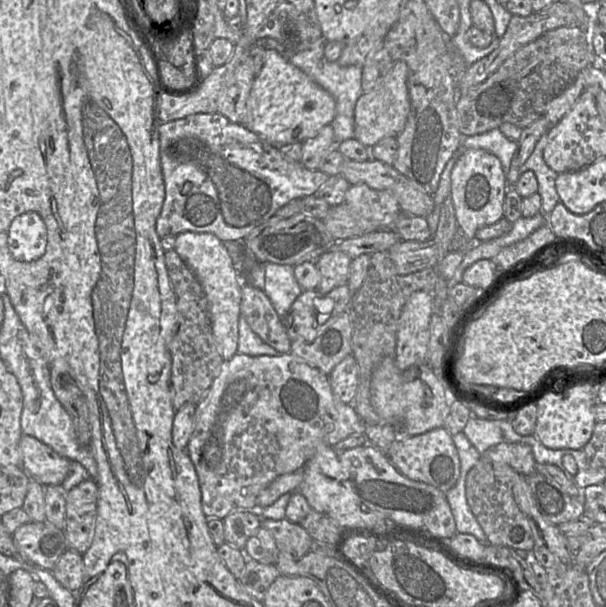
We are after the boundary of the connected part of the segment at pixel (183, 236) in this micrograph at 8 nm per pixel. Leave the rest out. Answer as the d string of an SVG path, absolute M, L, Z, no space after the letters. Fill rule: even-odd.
M187 231L173 237L172 241L173 249L190 268L202 286L207 301L213 338L220 356L226 361L237 352L243 281L234 267L225 243L215 235Z

